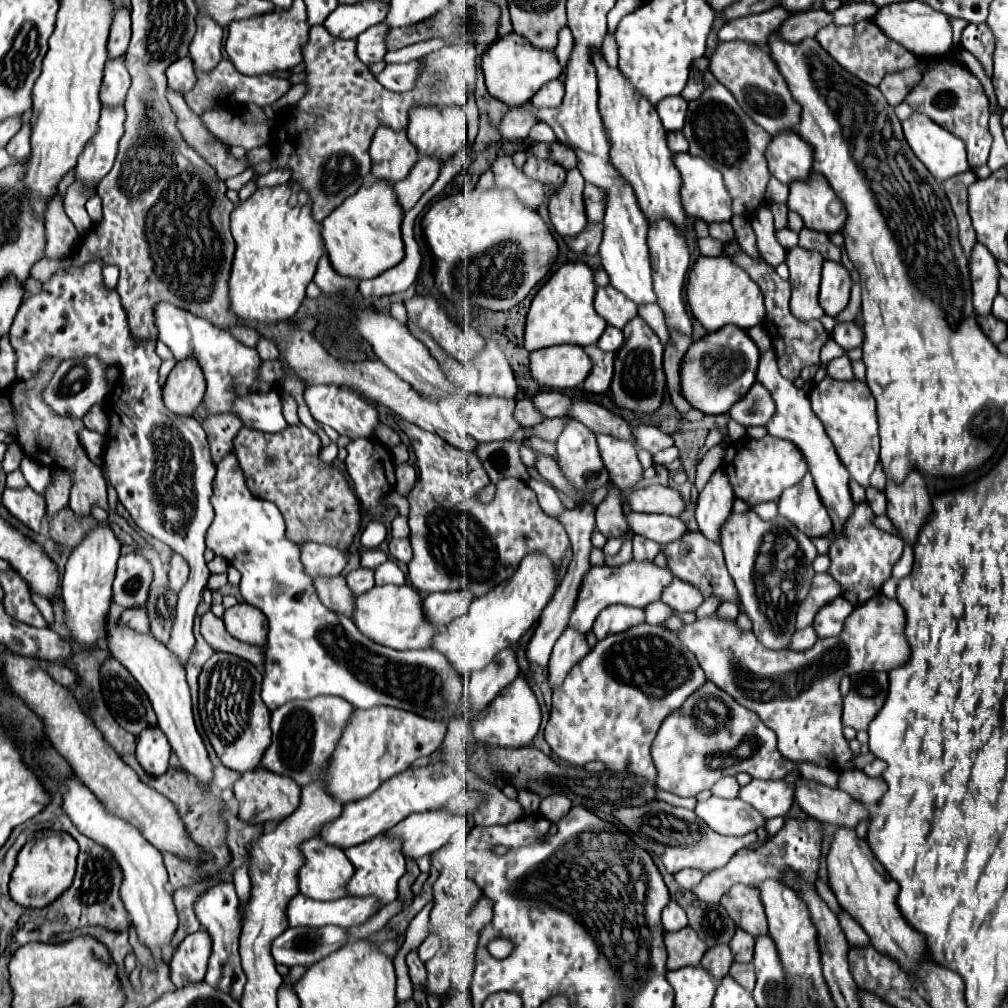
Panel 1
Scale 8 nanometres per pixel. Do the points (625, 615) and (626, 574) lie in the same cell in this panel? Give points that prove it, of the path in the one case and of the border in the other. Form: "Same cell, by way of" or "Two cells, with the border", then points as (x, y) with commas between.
Two cells, with the border (592, 629), (600, 612), (603, 612), (604, 608), (611, 605), (625, 604), (645, 609)

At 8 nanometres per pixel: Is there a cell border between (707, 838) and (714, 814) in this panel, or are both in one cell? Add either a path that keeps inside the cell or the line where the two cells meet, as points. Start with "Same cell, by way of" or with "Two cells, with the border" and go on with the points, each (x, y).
Two cells, with the border (694, 811), (710, 828), (713, 828), (720, 834), (742, 837), (752, 832), (756, 833)

